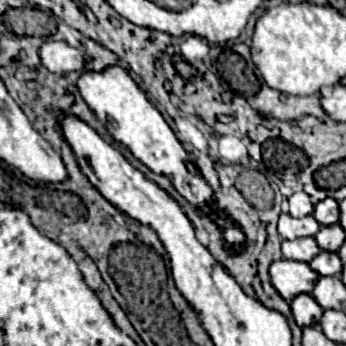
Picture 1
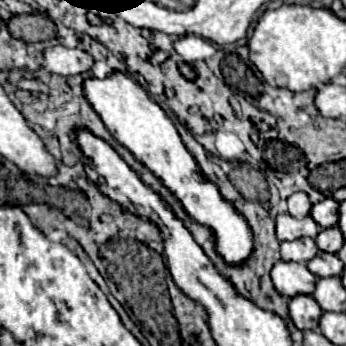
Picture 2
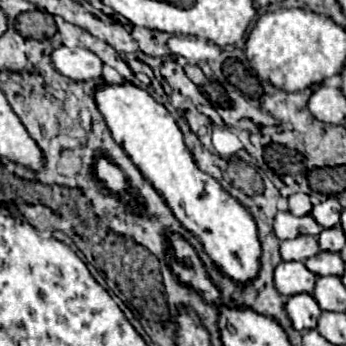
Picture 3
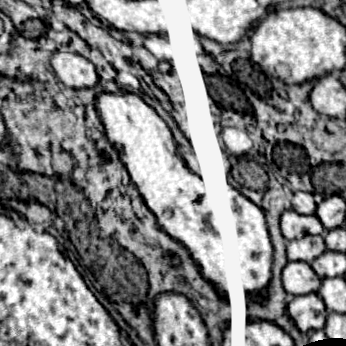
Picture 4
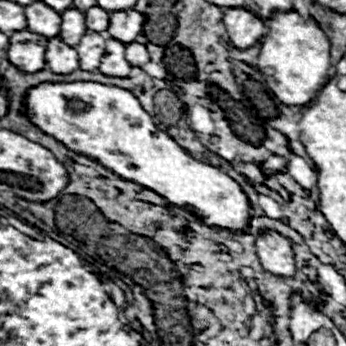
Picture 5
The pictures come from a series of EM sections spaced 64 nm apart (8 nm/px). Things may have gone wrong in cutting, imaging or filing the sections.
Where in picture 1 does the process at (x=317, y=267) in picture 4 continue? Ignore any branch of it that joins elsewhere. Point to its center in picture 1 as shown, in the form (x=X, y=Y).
(x=328, y=264)

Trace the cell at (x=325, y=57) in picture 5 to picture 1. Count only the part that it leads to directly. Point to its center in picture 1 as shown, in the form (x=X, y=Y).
(x=299, y=48)

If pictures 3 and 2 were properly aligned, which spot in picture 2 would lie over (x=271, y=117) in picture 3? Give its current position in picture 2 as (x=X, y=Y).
(x=271, y=115)

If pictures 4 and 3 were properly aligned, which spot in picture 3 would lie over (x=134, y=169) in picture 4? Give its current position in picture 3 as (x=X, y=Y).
(x=144, y=168)

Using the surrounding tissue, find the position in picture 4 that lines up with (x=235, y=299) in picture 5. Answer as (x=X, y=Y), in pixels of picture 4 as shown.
(x=37, y=116)

